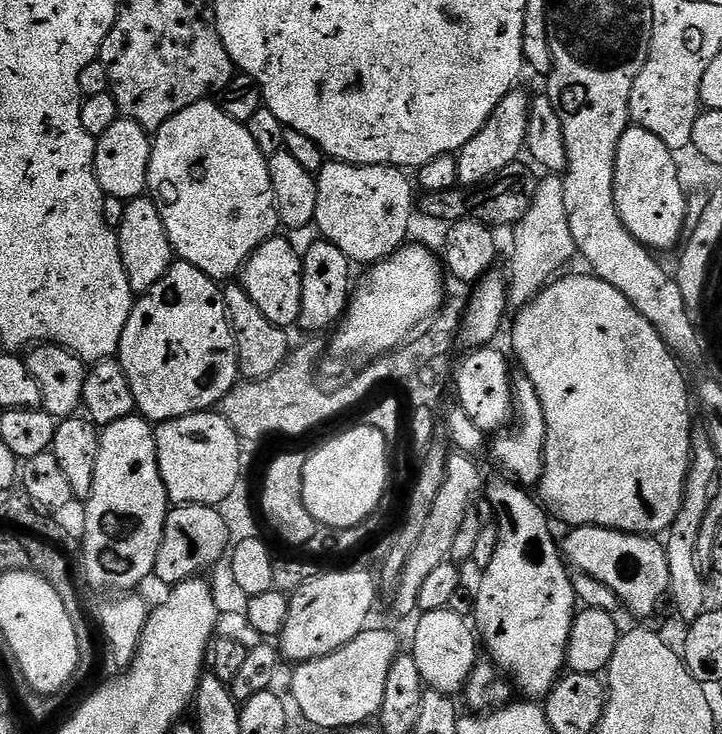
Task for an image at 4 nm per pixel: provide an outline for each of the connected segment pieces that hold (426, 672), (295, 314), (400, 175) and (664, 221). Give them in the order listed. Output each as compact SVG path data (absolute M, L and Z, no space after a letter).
M448 607L423 613L419 618L421 620L416 624L416 633L412 636L410 648L410 655L414 662L418 662L418 674L422 674L425 685L431 691L463 693L464 686L478 663L478 636L473 625L467 619L452 613Z
M277 234L273 236L271 240L264 242L262 246L258 246L258 250L254 250L254 254L243 266L242 283L246 294L250 294L250 298L254 298L258 310L262 310L262 314L266 314L266 318L270 318L270 322L274 322L278 327L288 330L291 329L291 324L295 325L300 319L304 261L298 248L296 252L295 246L292 245L290 241L283 240L282 236L283 235Z
M328 162L316 174L318 189L318 205L315 211L314 224L318 226L323 239L338 246L349 258L349 261L368 266L392 255L406 241L410 228L416 197L412 194L414 186L411 179L401 169L386 164L346 164Z
M630 126L622 134L616 151L614 198L626 230L645 248L672 248L681 243L689 197L679 184L672 151L650 130Z

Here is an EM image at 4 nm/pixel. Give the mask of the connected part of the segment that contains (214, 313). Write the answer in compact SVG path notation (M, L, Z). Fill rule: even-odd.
M173 263L167 274L133 303L126 330L122 330L118 359L130 382L130 390L134 390L139 415L145 420L177 420L192 412L215 409L241 379L236 335L232 333L232 324L228 320L221 285L194 266Z

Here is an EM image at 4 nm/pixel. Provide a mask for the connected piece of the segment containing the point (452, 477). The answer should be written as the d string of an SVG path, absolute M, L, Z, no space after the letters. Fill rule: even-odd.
M452 454L448 458L446 478L442 482L442 490L438 490L438 499L434 502L434 510L430 510L430 519L418 538L418 546L414 546L414 554L410 554L410 562L406 562L406 570L399 584L394 589L396 595L396 612L400 616L408 616L417 611L416 603L426 578L438 566L449 563L454 538L458 535L458 526L462 526L462 518L466 516L468 505L481 495L486 479L480 473L477 461L463 454Z

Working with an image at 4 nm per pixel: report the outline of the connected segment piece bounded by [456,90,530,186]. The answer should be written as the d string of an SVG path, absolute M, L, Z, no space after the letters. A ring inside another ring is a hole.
M513 90L498 102L492 117L462 146L456 156L458 162L458 178L464 186L480 186L493 179L499 172L506 170L506 166L517 163L525 151L524 139L528 125L529 93ZM521 152L521 156L520 156Z

